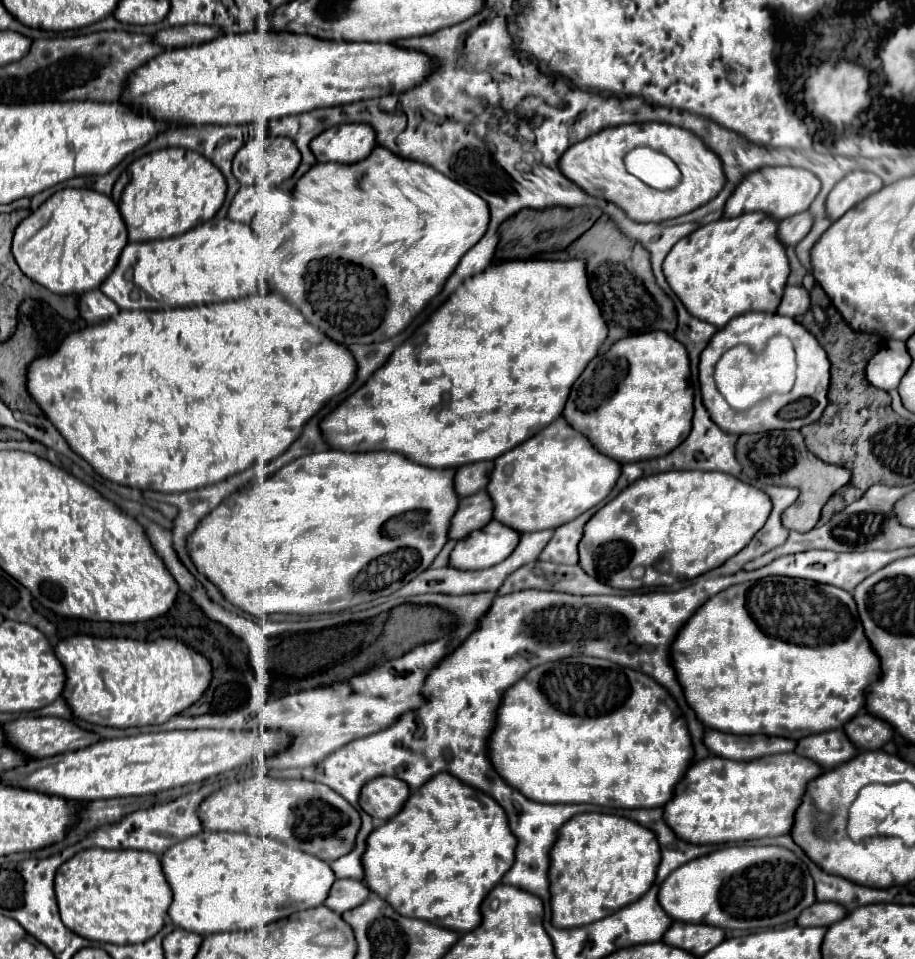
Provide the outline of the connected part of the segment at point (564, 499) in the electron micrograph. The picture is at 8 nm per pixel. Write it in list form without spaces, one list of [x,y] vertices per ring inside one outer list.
[[[555,420],[531,440],[525,440],[511,452],[493,462],[487,494],[495,502],[495,520],[523,532],[557,528],[607,498],[615,486],[621,464],[595,452],[583,434],[569,428],[565,420]]]

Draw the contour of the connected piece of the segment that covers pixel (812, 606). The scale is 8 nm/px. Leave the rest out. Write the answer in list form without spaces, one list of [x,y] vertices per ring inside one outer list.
[[[769,576],[761,578],[757,582],[743,582],[735,584],[733,588],[727,588],[715,596],[711,596],[707,602],[703,602],[703,608],[695,610],[695,614],[681,626],[677,632],[673,644],[671,644],[671,666],[675,668],[675,676],[679,684],[683,684],[683,694],[687,704],[693,708],[695,716],[699,716],[699,722],[705,728],[715,728],[721,732],[731,734],[765,734],[765,736],[783,736],[791,740],[799,740],[803,736],[843,728],[845,722],[849,722],[865,704],[865,688],[879,678],[879,658],[873,652],[867,636],[863,634],[861,620],[857,616],[855,600],[849,592],[819,584],[813,580],[801,580],[801,578],[787,578],[787,576]]]

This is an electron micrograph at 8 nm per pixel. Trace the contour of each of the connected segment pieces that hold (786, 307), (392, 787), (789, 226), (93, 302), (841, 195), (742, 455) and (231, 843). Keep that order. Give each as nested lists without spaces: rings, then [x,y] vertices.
[[[787,286],[781,306],[777,308],[777,314],[781,316],[799,316],[809,310],[809,292],[803,286]]]
[[[381,776],[375,780],[369,780],[361,788],[359,806],[373,818],[389,820],[403,808],[405,800],[409,796],[409,786],[393,776]]]
[[[799,212],[799,214],[779,222],[777,238],[787,246],[795,246],[797,242],[803,240],[803,236],[809,230],[811,230],[811,214],[809,212]]]
[[[91,290],[79,296],[79,314],[87,324],[97,324],[119,314],[119,308],[101,290]]]
[[[851,172],[845,178],[841,178],[835,188],[827,196],[827,218],[837,220],[853,208],[859,200],[865,200],[873,192],[877,192],[883,186],[881,178],[871,172]]]
[[[771,430],[771,432],[761,432],[761,434],[741,434],[737,440],[737,462],[743,468],[743,474],[755,484],[755,486],[795,486],[799,488],[799,500],[791,504],[781,520],[787,530],[797,530],[797,532],[809,532],[819,516],[821,508],[829,500],[833,492],[837,492],[841,486],[845,486],[851,478],[851,472],[841,468],[841,466],[831,466],[817,456],[813,456],[799,430]]]
[[[203,830],[197,836],[181,840],[161,854],[161,868],[173,892],[173,902],[167,910],[167,916],[177,928],[195,932],[199,936],[251,930],[255,926],[267,926],[271,922],[287,918],[295,912],[321,906],[335,882],[335,874],[329,864],[307,852],[289,848],[287,844],[273,838],[237,834],[227,830]]]

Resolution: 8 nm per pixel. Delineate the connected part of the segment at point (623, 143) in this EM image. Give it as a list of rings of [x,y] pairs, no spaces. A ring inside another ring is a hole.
[[[659,122],[625,124],[625,126],[601,130],[579,144],[573,144],[561,156],[559,170],[573,184],[579,184],[579,188],[583,188],[589,196],[615,202],[621,210],[625,210],[627,218],[633,218],[635,222],[663,222],[687,214],[707,204],[711,198],[715,198],[725,184],[723,166],[719,158],[701,140],[697,140],[693,132],[687,132],[679,126],[659,124]],[[637,146],[649,146],[669,156],[681,172],[681,182],[671,190],[655,190],[643,184],[639,178],[627,174],[627,170],[623,168],[623,158],[629,150]]]

